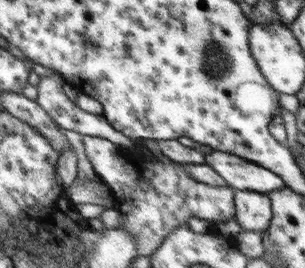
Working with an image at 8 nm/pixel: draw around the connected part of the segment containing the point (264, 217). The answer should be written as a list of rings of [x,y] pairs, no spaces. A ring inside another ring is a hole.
[[[235,189],[235,218],[241,230],[266,231],[272,215],[267,193]]]

